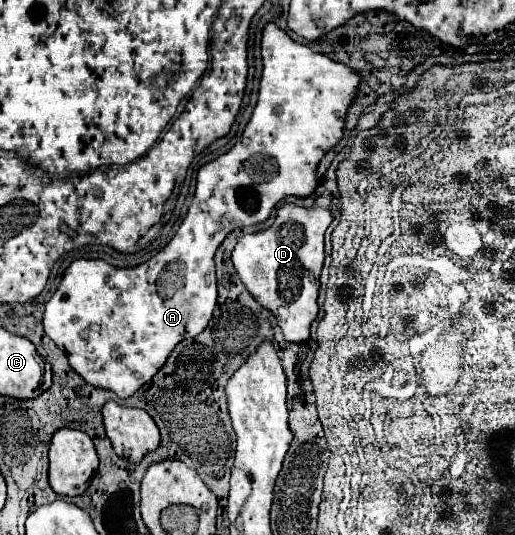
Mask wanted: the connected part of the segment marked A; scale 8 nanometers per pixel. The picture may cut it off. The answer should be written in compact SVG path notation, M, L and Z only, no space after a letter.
M266 24L264 28L262 60L264 72L260 80L260 96L246 130L230 152L200 168L196 194L188 214L168 246L136 268L114 268L104 260L74 260L46 304L42 320L44 332L60 350L64 350L72 370L90 386L110 390L120 398L130 398L136 390L148 384L178 342L198 336L208 326L218 298L214 254L222 240L236 228L268 220L272 208L282 198L306 198L314 192L316 168L324 158L324 152L332 150L342 138L346 114L358 96L362 78L354 68L334 62L308 46L300 46L276 24Z

